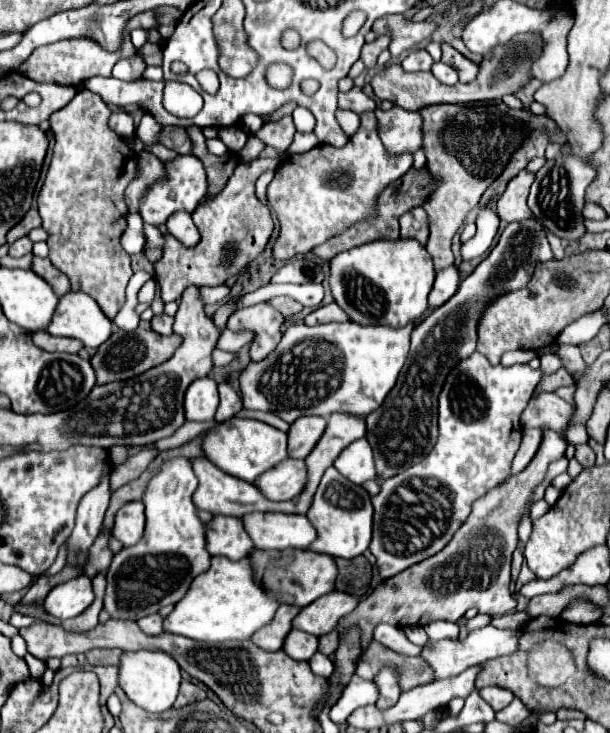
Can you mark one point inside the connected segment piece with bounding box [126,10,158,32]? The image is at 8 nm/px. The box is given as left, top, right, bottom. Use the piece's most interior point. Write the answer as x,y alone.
148,19

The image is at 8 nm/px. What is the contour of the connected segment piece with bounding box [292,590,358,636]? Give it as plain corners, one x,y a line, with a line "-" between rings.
334,590
328,596
320,596
320,600
314,600
312,604
308,604
308,608
302,608
292,622
292,628
314,636
324,636
332,632
340,622
340,618
352,612
356,604
358,604
358,598
348,596
346,592

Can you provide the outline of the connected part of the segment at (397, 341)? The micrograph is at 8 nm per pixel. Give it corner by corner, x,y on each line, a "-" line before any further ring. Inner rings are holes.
330,322
324,326
290,324
272,352
260,362
250,362
240,374
244,408
274,412
288,424
300,416
324,416
334,412
370,414
386,398
410,350
414,324
388,328
382,324
360,326
354,322

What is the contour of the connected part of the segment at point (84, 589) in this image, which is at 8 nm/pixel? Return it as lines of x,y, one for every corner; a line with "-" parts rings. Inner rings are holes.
82,574
52,588
52,592
44,598
44,608
48,614
66,620
84,612
92,604
92,600
94,592
90,578

